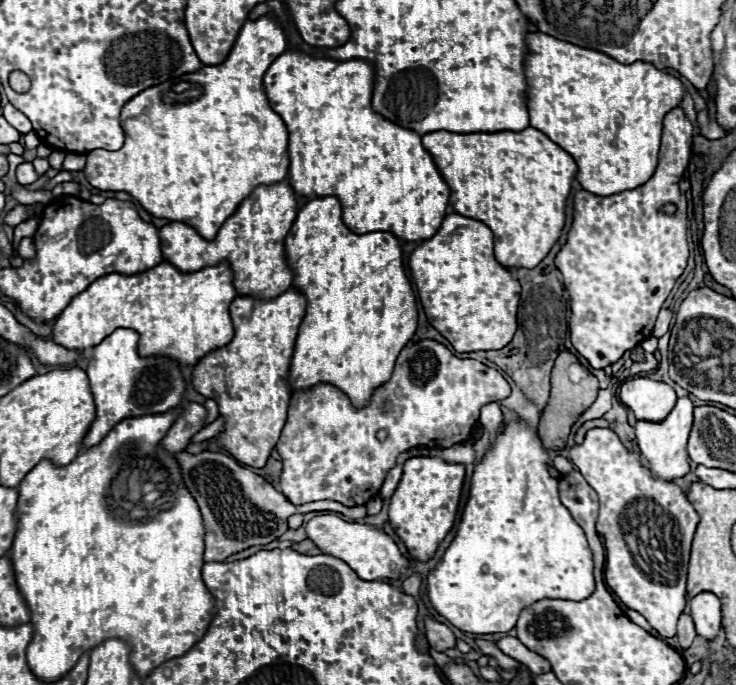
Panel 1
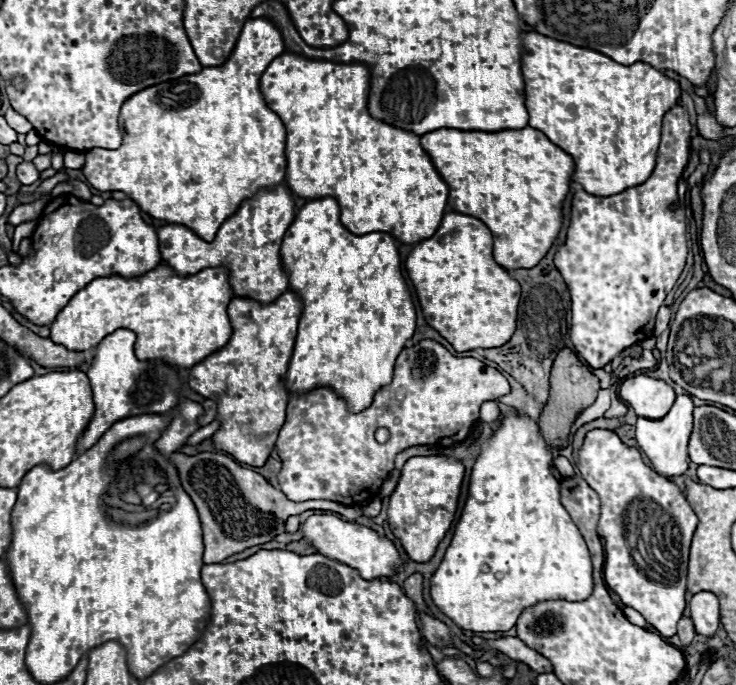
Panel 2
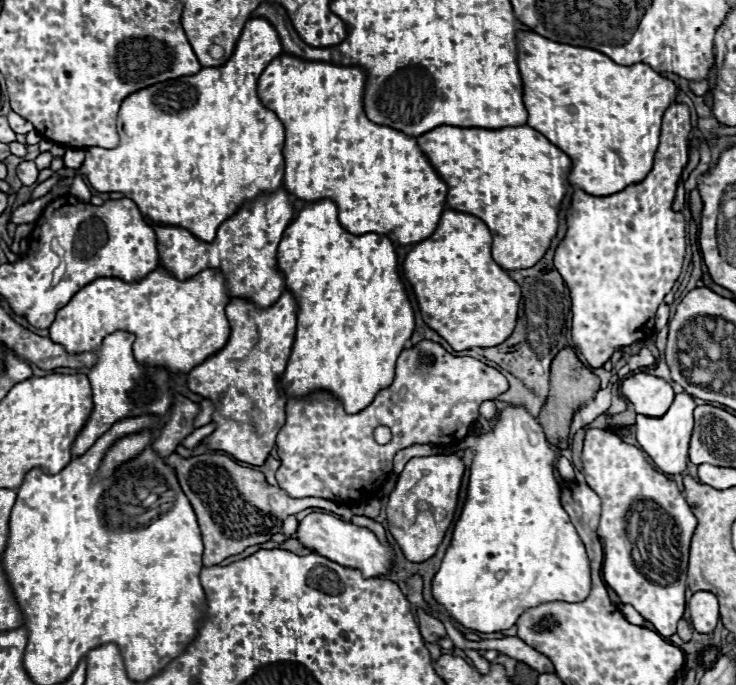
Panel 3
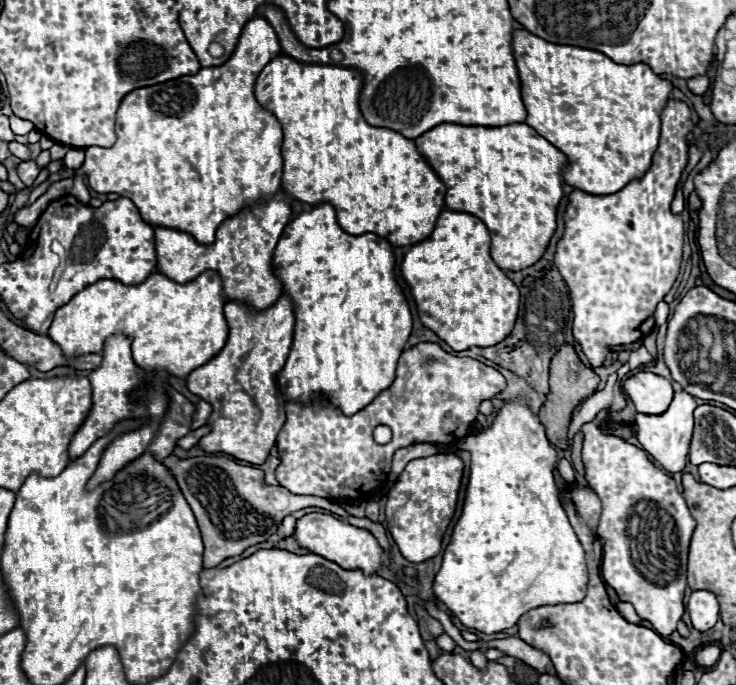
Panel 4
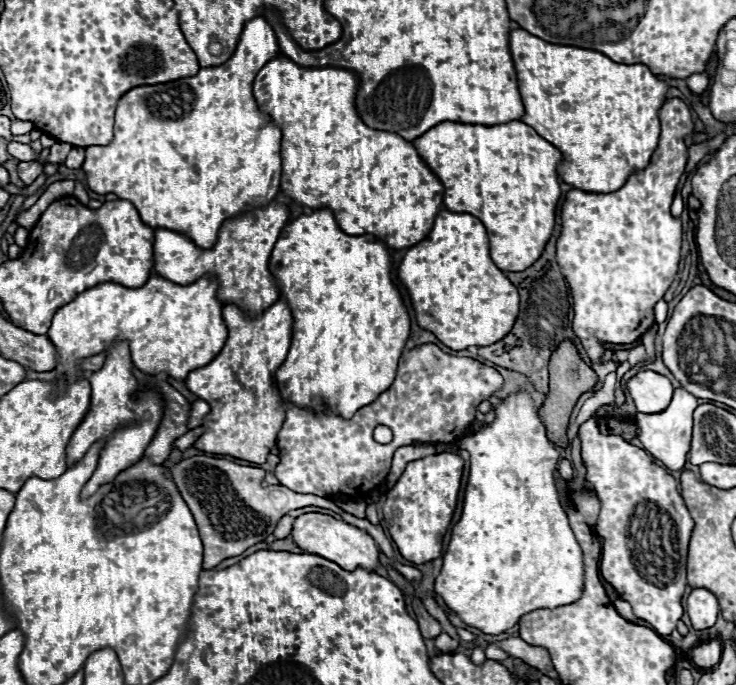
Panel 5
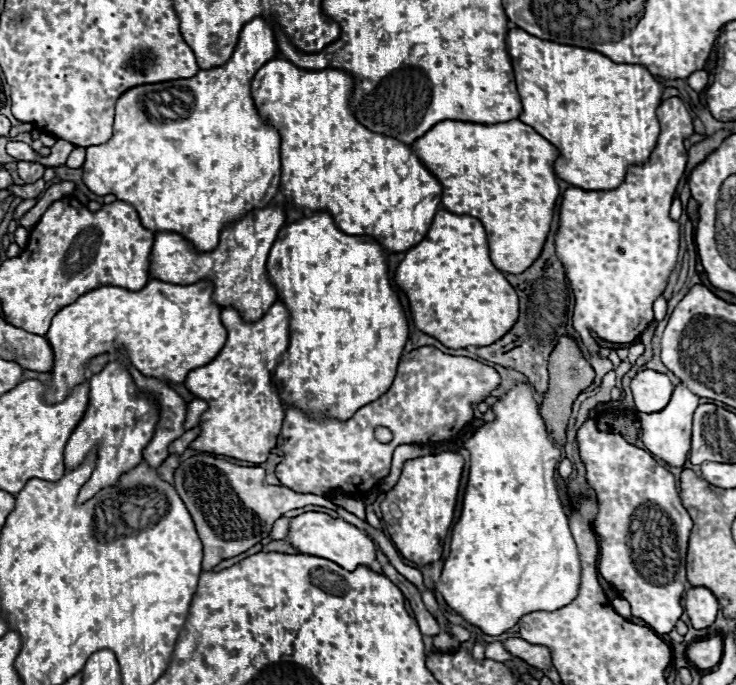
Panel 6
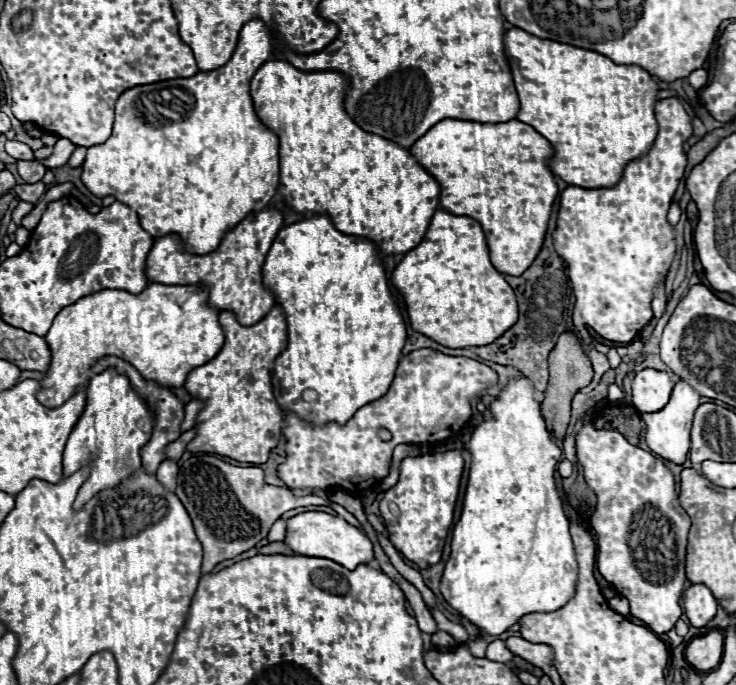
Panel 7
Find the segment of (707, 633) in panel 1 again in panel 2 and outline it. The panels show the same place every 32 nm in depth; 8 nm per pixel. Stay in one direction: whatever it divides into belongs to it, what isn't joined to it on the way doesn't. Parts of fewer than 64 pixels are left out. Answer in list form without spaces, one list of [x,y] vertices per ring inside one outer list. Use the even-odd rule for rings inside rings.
[[[698,592],[692,596],[688,606],[690,606],[690,618],[694,622],[696,632],[704,636],[714,636],[720,624],[718,598],[710,592]]]

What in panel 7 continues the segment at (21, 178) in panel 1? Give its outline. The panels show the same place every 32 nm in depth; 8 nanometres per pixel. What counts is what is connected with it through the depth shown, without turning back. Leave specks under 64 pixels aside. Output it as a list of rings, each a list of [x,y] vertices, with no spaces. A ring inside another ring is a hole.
[[[18,160],[18,174],[28,182],[28,184],[34,184],[34,182],[40,182],[42,176],[46,174],[46,166],[40,164],[38,160]]]

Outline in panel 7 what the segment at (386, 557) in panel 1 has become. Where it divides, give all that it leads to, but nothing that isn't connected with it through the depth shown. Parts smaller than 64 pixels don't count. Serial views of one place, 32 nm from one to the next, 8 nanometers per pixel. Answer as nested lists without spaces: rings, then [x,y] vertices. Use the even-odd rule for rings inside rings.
[[[302,512],[302,514],[288,518],[284,544],[292,548],[294,554],[298,556],[328,558],[328,560],[334,560],[346,566],[348,570],[354,570],[358,564],[370,564],[374,560],[372,542],[368,540],[368,536],[360,528],[348,524],[344,518],[332,516],[326,512]]]

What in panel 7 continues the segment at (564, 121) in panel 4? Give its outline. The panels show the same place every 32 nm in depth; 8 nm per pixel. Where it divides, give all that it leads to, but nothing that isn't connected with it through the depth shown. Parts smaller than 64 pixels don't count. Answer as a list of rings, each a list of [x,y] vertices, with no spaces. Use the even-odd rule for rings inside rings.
[[[512,28],[504,34],[504,54],[520,98],[516,120],[532,126],[550,142],[554,154],[548,160],[548,166],[552,174],[568,184],[582,188],[610,188],[620,180],[624,166],[630,160],[644,156],[652,146],[658,134],[654,118],[658,86],[646,70],[638,66],[618,66],[598,52],[544,40],[520,28]]]

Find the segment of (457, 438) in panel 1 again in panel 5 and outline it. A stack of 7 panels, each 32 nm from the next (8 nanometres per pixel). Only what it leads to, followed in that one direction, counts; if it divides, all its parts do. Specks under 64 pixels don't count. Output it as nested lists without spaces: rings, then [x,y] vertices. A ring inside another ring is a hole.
[[[434,344],[416,346],[414,350],[402,354],[394,384],[384,394],[380,394],[372,404],[360,408],[348,420],[334,416],[330,412],[314,414],[310,410],[298,408],[294,404],[286,404],[286,420],[278,434],[278,448],[282,452],[280,454],[282,460],[276,466],[276,478],[280,480],[282,486],[286,486],[298,494],[316,494],[316,496],[324,496],[324,498],[362,496],[384,482],[384,478],[390,472],[390,462],[392,462],[392,454],[396,448],[416,444],[416,442],[424,444],[424,442],[456,440],[458,436],[462,436],[466,426],[474,420],[476,406],[482,400],[488,400],[500,388],[502,388],[502,376],[494,368],[490,368],[478,360],[472,360],[472,358],[450,356]],[[380,424],[388,426],[394,432],[392,442],[378,444],[372,438],[374,428]]]

